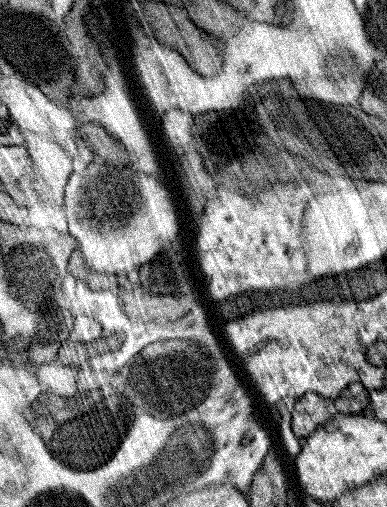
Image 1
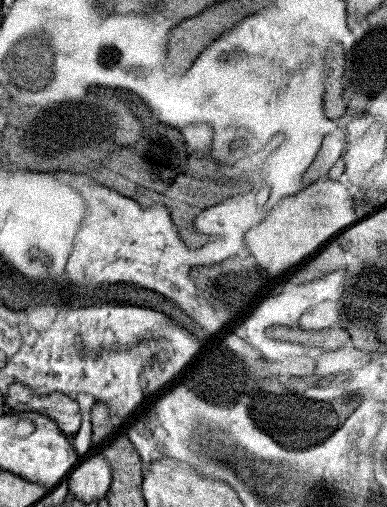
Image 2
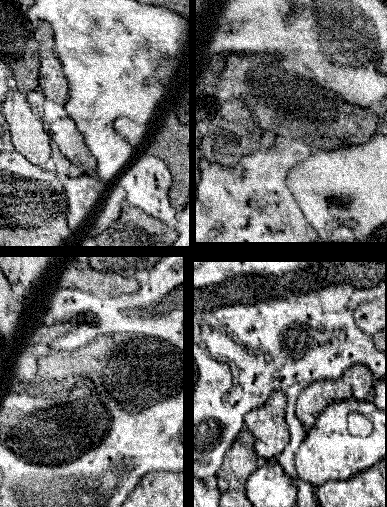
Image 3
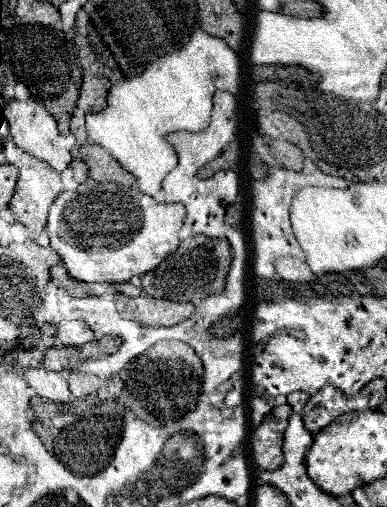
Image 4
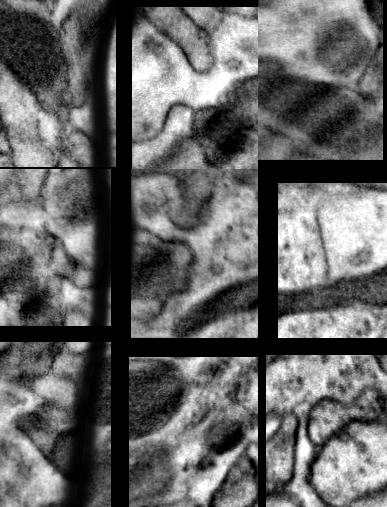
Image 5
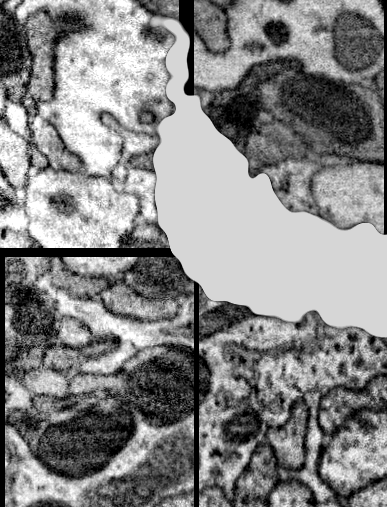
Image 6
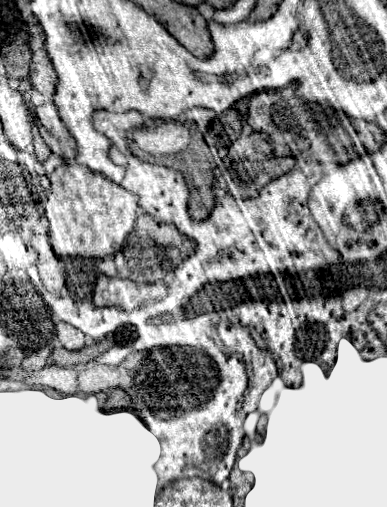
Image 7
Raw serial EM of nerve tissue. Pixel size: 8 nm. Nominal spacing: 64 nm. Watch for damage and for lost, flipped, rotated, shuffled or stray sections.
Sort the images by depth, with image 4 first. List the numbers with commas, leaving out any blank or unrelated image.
4, 1, 5, 6, 2, 3, 7

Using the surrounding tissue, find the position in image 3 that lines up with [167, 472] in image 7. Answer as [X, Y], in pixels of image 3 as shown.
[135, 463]

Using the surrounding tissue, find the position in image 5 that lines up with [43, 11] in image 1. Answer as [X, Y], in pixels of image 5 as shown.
[45, 17]

